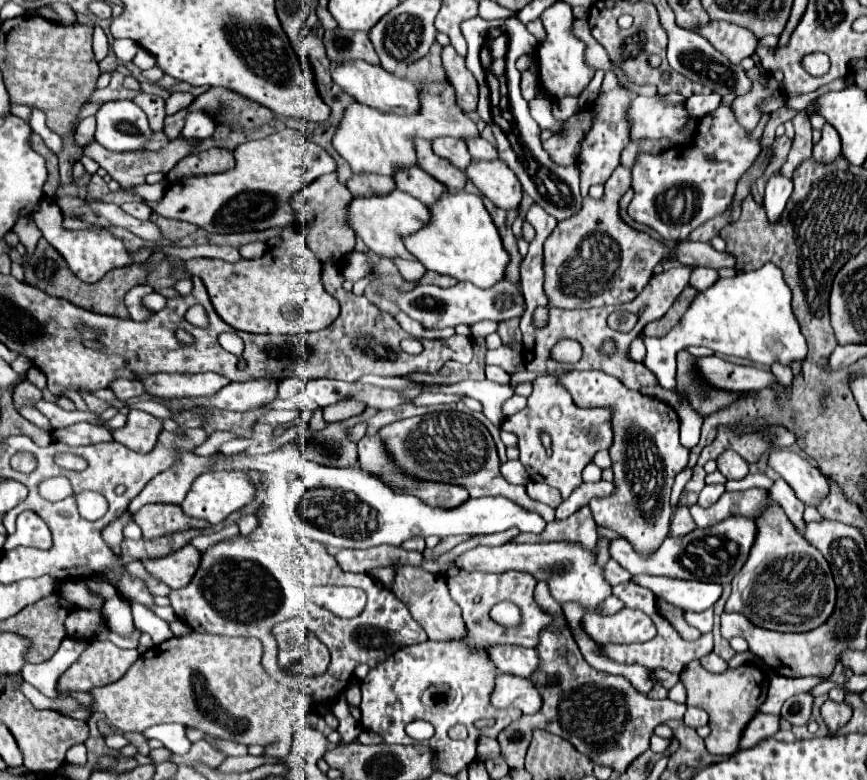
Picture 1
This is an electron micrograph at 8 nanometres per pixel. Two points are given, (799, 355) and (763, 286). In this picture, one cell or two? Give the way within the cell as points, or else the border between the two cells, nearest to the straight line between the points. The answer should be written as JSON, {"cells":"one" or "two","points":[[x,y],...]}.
{"cells":"one","points":[[774,321]]}

